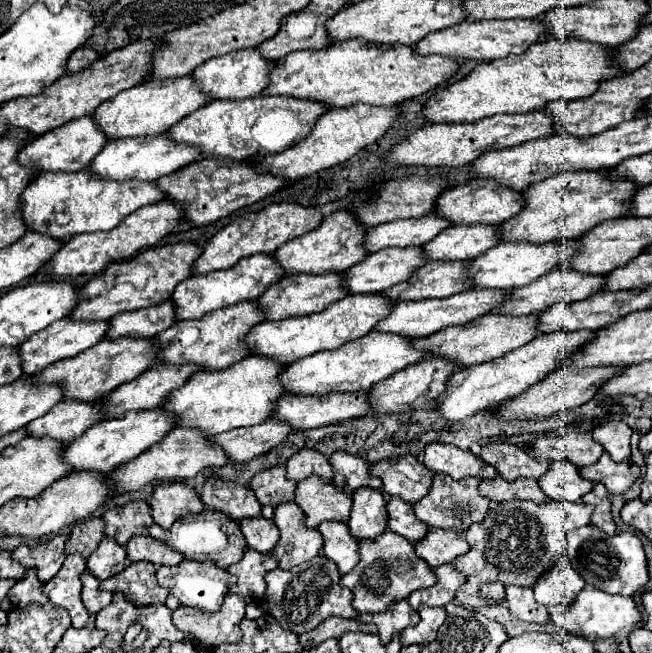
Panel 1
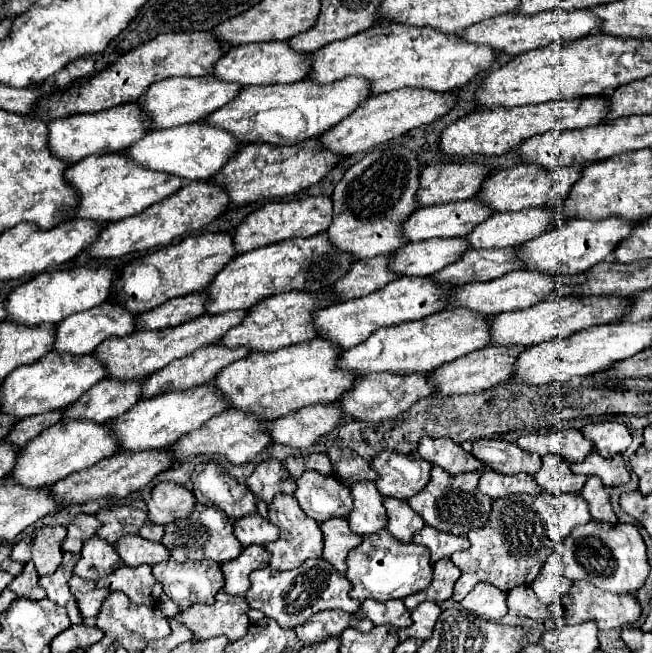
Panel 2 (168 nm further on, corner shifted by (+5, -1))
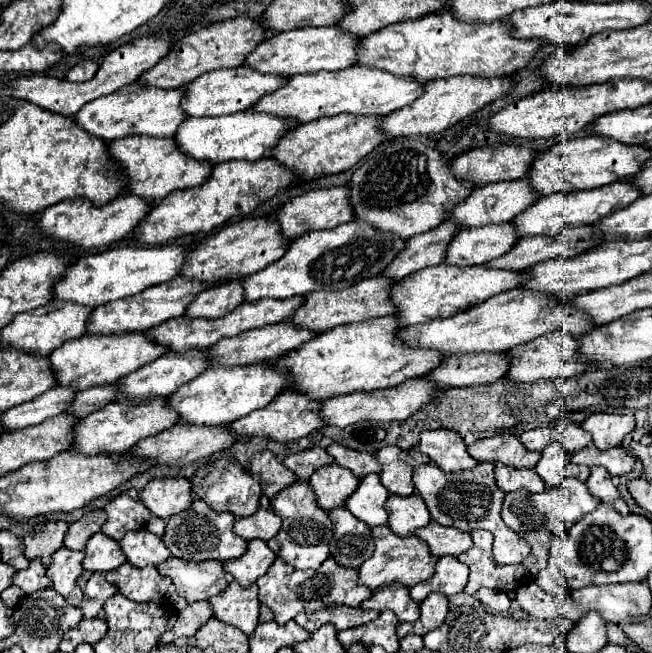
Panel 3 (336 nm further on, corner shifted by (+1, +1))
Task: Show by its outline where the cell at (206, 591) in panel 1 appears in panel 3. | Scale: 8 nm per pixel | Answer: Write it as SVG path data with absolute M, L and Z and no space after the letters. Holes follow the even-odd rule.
M167 558L157 566L161 576L173 580L179 596L187 602L209 600L219 596L223 588L229 586L233 576L223 570L223 562L219 560L205 560L205 562L191 562L179 558Z

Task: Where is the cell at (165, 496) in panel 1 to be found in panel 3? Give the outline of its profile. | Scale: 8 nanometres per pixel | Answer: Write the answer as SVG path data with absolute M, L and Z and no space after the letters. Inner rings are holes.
M187 478L151 480L141 492L141 502L151 510L151 514L167 520L169 516L191 508L191 482Z

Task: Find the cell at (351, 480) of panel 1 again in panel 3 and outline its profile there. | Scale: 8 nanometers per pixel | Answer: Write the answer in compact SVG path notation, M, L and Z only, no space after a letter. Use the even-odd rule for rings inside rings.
M331 444L327 452L335 458L335 462L347 470L351 470L357 478L365 478L367 474L379 474L379 462L375 460L373 454L367 452L357 452L351 448L345 448L341 444Z

